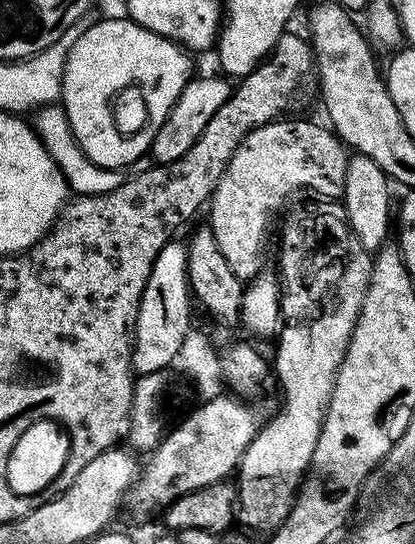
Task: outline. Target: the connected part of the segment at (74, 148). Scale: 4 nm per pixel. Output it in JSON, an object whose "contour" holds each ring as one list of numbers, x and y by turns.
{"contour":[[46,105,38,107,35,111,36,115,36,133,41,138,41,143,47,149,47,153,51,153,51,161,55,161,55,165,59,165,66,183,69,184,70,192,77,195,111,193,111,189,119,189,119,185,123,185,123,181,127,181,132,175,143,173,151,166,150,160,145,157,135,160,128,167,100,167,95,165,95,161,91,161,79,145,79,141,69,124,69,118,64,106]]}

